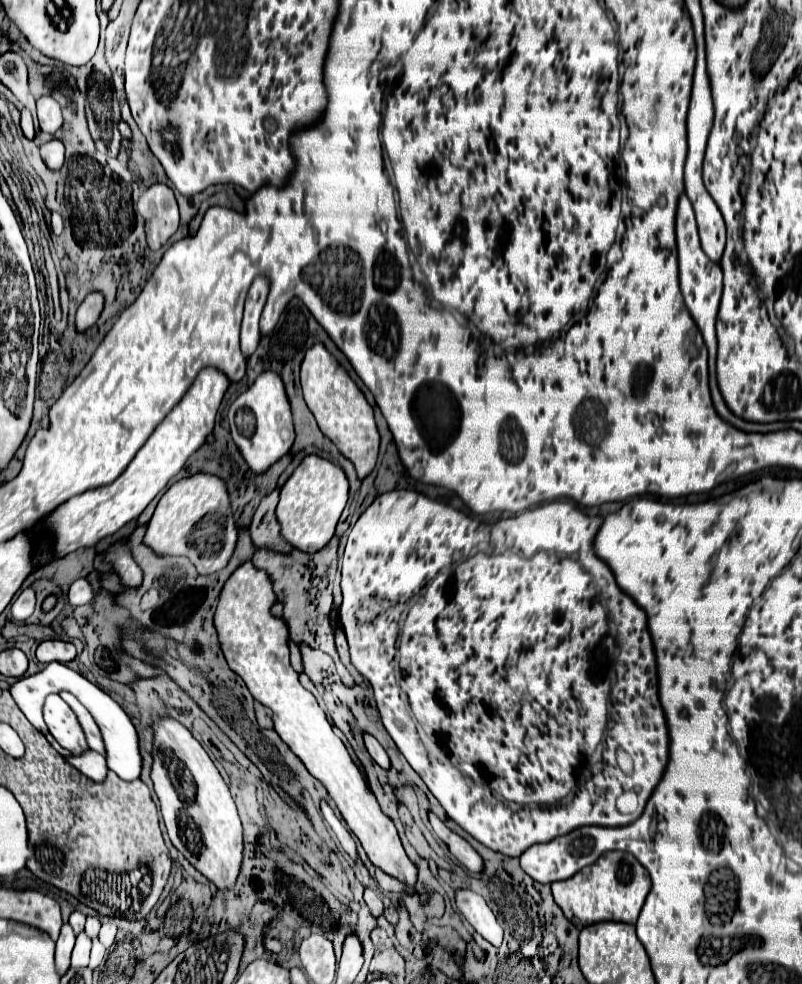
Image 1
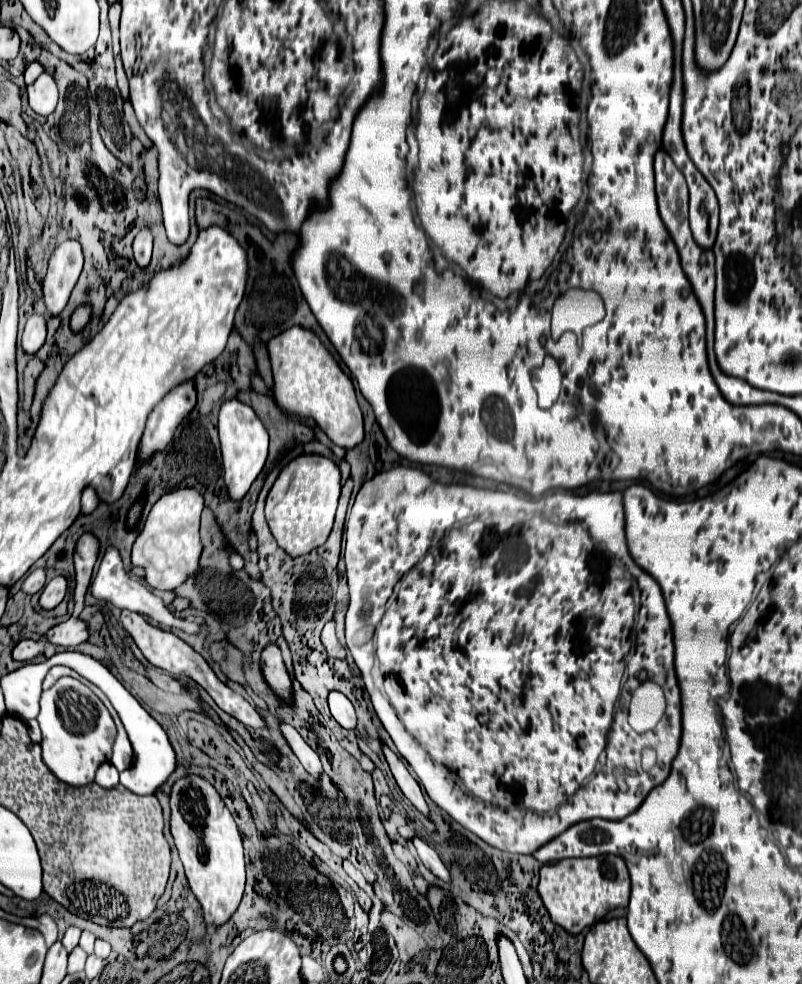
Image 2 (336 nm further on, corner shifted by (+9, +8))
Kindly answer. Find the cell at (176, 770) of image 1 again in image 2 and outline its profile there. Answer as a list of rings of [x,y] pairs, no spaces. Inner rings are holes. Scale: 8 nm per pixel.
[[[199,776],[181,778],[171,790],[171,834],[189,886],[203,908],[205,924],[223,926],[237,910],[245,888],[243,844],[237,824],[217,790]]]

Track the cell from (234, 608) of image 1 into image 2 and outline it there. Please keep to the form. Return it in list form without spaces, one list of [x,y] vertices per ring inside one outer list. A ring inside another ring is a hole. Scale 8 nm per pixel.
[[[277,644],[265,648],[265,680],[269,682],[269,686],[273,686],[273,690],[277,690],[277,694],[289,694],[291,678],[285,670]]]

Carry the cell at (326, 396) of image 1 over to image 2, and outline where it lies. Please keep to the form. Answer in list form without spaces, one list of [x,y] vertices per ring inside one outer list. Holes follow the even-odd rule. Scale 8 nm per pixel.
[[[293,326],[267,342],[273,370],[273,400],[285,412],[301,418],[313,418],[317,426],[345,450],[363,440],[363,416],[357,404],[353,382],[333,360],[323,342],[301,326]]]

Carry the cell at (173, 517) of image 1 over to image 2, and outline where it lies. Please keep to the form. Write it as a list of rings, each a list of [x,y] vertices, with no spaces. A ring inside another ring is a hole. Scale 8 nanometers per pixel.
[[[193,488],[173,490],[163,494],[151,508],[143,530],[133,544],[133,566],[145,568],[145,580],[155,590],[175,590],[199,570],[199,556],[203,544],[199,538],[199,516],[203,510],[203,496]]]

